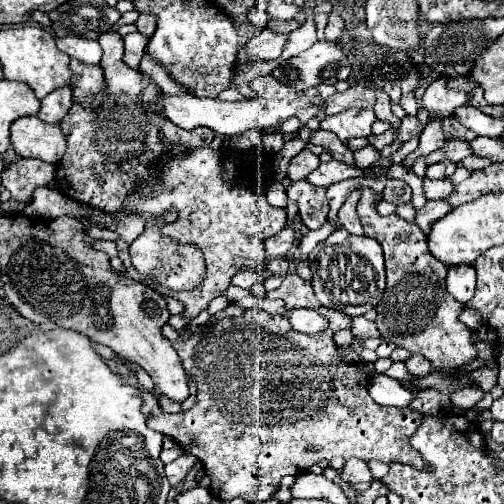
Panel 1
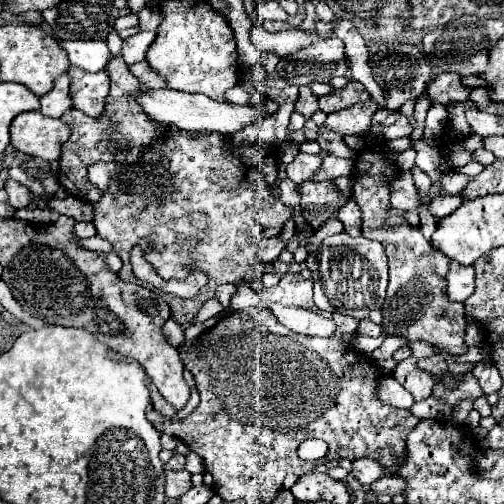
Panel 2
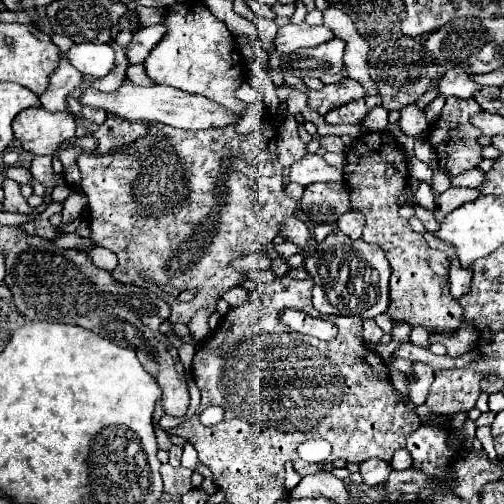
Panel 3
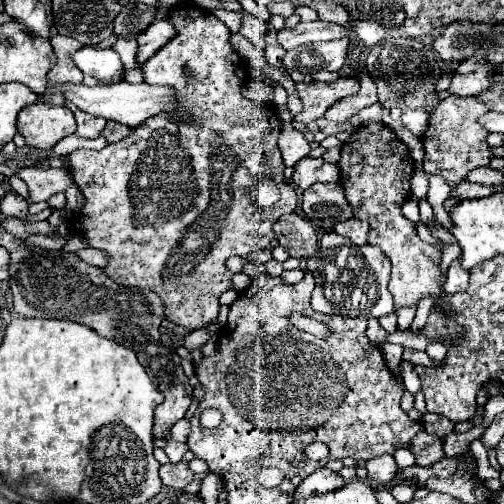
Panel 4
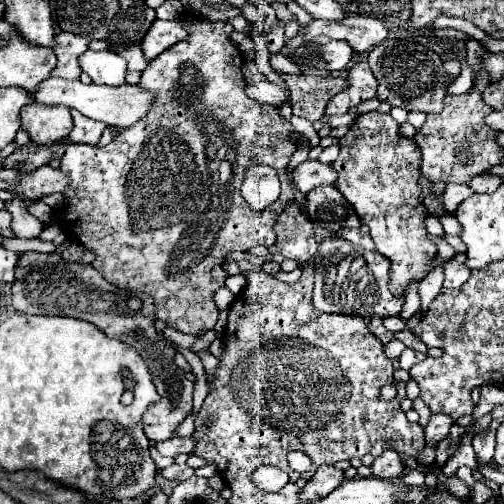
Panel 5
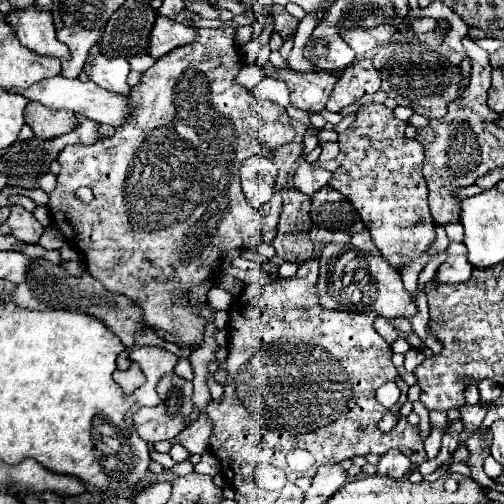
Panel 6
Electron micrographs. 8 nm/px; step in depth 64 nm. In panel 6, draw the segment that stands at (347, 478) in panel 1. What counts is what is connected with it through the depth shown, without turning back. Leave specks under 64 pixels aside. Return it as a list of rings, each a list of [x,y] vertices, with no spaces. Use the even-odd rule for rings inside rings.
[[[388,450],[378,462],[378,474],[390,478],[404,478],[414,468],[412,460],[400,450]]]

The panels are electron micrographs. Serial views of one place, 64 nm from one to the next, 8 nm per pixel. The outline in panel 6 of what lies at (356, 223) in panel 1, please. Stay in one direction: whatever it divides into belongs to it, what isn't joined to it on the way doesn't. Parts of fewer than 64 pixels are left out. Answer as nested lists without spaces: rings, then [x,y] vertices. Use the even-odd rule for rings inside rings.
[[[364,230],[364,232],[360,232],[360,234],[354,234],[354,236],[352,236],[352,246],[354,246],[354,248],[358,248],[358,250],[362,250],[362,252],[380,254],[380,250],[374,246],[372,236],[370,236],[370,232],[368,232],[368,230]]]

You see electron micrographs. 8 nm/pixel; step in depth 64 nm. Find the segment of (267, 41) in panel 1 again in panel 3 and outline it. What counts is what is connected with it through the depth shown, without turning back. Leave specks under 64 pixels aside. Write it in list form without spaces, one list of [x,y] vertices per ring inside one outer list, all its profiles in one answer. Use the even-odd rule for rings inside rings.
[[[306,22],[302,24],[286,24],[282,28],[278,28],[278,34],[276,34],[276,40],[274,40],[274,46],[284,52],[284,54],[290,54],[290,52],[296,52],[298,48],[308,48],[308,46],[318,46],[322,42],[328,42],[334,38],[334,30],[324,26],[324,24],[318,24],[318,26],[310,26]]]

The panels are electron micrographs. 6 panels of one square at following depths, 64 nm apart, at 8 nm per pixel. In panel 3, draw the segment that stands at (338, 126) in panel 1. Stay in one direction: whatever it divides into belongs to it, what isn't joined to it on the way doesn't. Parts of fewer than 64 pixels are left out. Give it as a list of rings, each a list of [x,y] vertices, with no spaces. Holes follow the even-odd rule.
[[[366,94],[364,100],[352,100],[352,104],[342,104],[340,108],[334,108],[324,118],[328,124],[358,124],[366,116],[366,112],[380,104],[378,94]]]

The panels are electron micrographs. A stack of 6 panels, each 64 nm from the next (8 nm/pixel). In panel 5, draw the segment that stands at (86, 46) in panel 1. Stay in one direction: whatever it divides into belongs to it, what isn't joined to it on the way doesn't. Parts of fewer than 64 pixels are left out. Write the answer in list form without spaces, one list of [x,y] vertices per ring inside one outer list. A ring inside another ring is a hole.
[[[86,50],[80,56],[80,66],[92,78],[94,84],[106,84],[106,86],[124,84],[126,60],[122,56],[118,56],[116,52],[110,52],[110,50],[102,50],[102,52]]]

